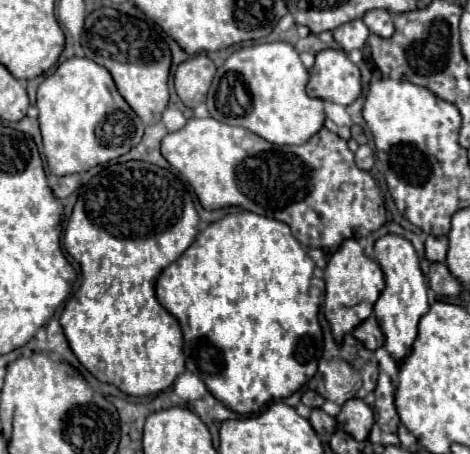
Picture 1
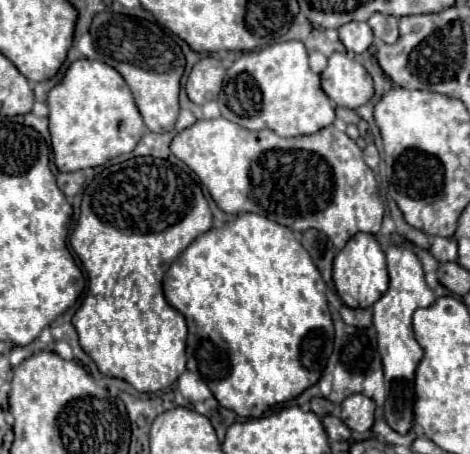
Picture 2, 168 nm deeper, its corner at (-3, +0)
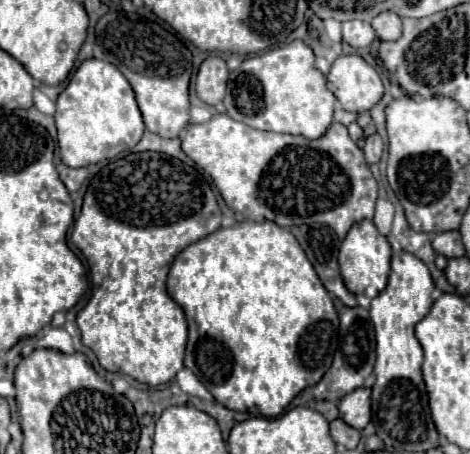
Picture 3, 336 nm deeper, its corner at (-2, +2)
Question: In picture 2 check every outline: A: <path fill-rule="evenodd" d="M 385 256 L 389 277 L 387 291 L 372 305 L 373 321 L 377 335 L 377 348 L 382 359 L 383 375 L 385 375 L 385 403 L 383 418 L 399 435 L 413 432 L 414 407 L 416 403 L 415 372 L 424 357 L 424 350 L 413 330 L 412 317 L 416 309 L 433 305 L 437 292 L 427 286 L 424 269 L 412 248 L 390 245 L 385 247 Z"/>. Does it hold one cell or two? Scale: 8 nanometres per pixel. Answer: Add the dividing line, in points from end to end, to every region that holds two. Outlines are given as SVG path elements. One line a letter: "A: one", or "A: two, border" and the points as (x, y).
A: one

